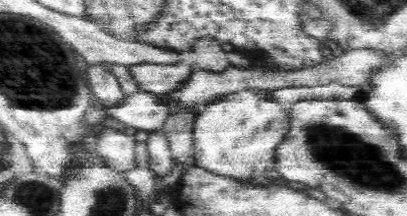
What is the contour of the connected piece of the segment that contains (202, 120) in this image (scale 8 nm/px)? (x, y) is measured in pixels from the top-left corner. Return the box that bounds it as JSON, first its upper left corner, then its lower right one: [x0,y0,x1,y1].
[191,90,290,184]

